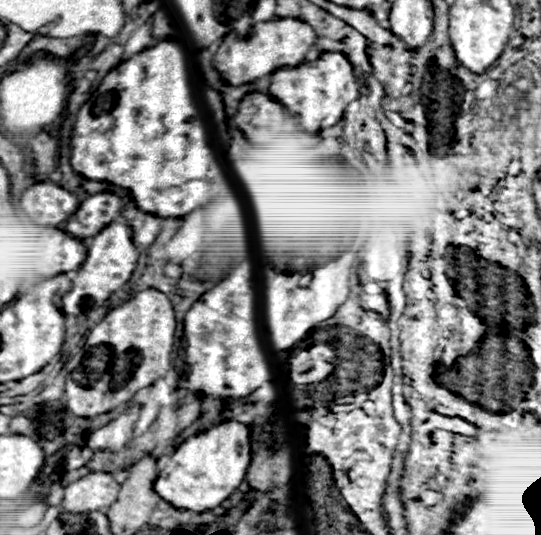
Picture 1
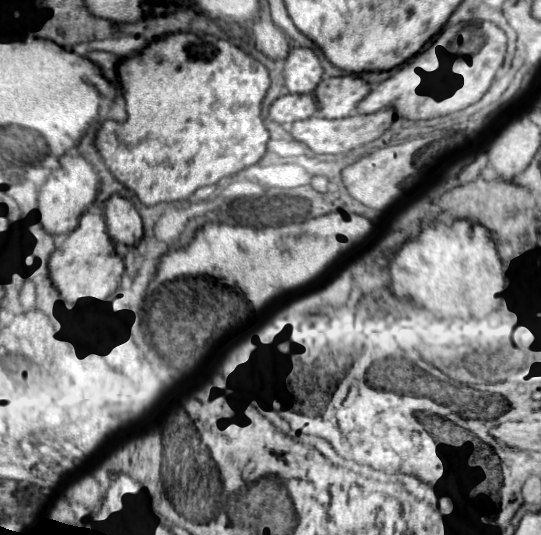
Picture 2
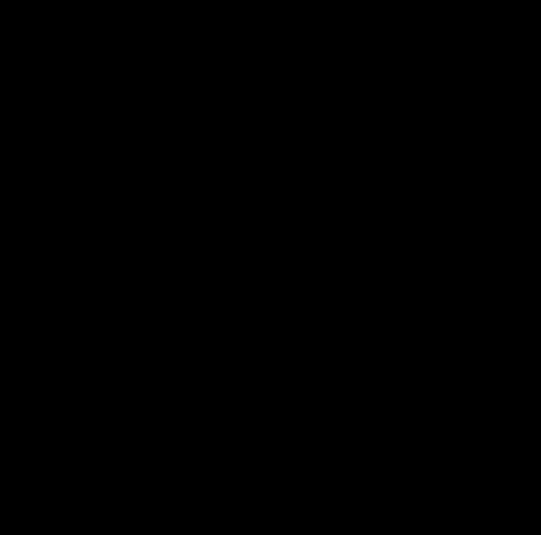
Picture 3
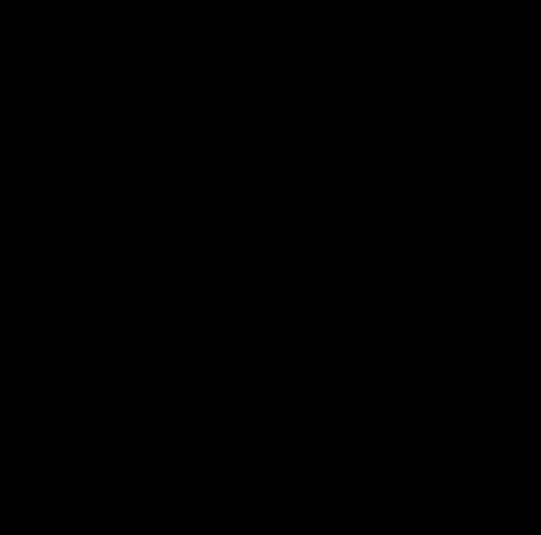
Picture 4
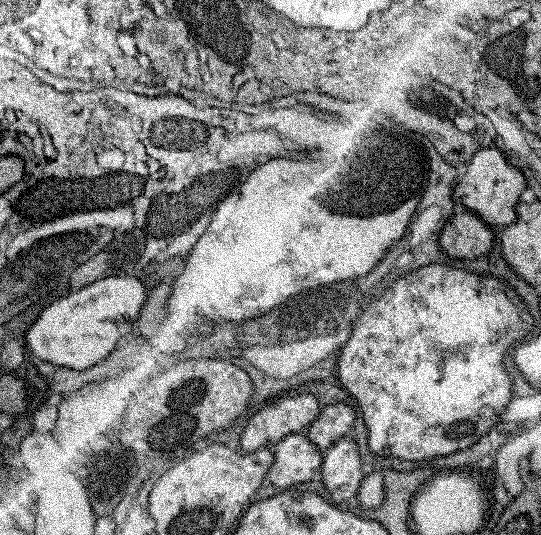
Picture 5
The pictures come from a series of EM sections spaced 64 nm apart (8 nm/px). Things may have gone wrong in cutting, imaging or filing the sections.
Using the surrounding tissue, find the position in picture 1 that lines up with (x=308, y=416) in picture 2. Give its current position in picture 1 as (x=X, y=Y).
(x=385, y=381)

